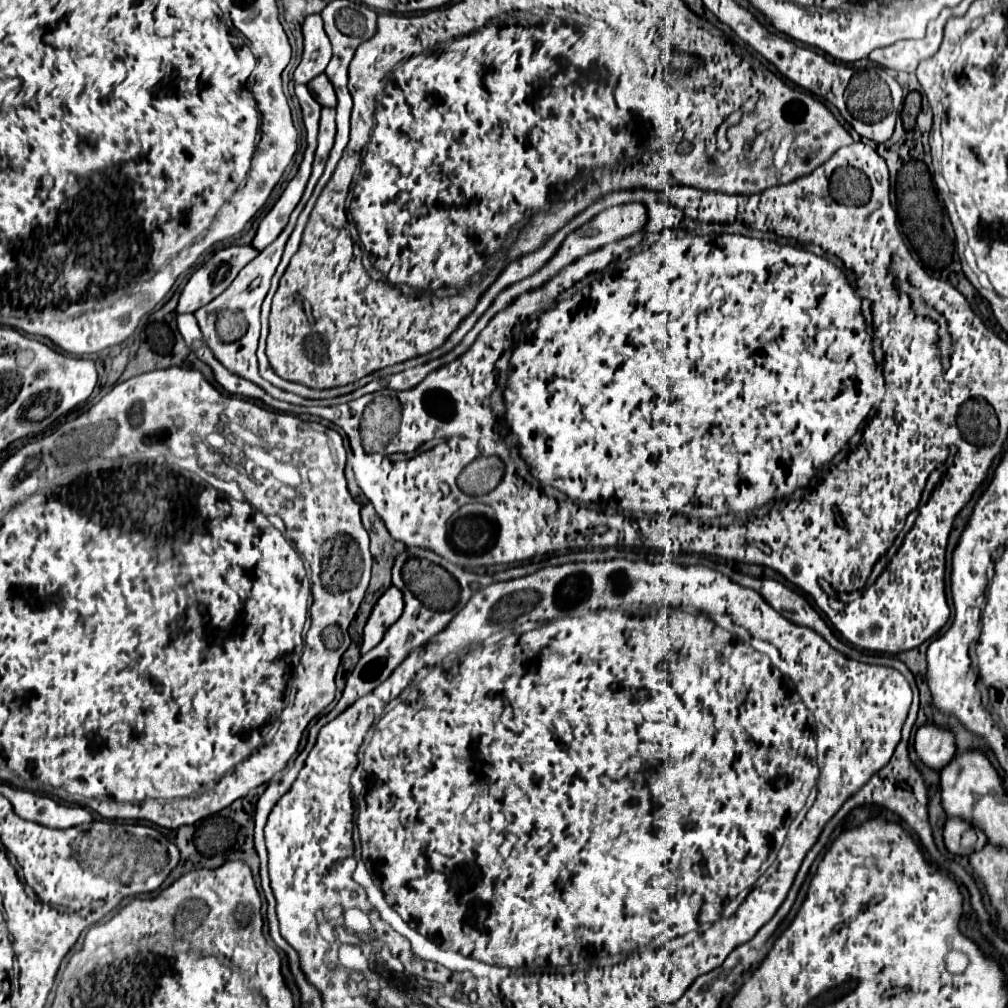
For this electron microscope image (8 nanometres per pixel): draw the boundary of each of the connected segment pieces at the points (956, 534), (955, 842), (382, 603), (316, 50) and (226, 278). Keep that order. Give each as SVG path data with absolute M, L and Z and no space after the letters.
M979 487L974 495L972 496L971 500L968 502L966 506L963 507L963 509L960 511L960 513L956 516L956 519L954 520L952 530L949 535L948 539L948 545L946 547L945 551L945 567L946 567L946 573L945 573L945 593L947 598L947 603L950 607L951 614L948 619L948 623L933 637L928 639L928 641L925 641L924 643L928 643L928 646L934 639L938 638L939 636L943 635L952 625L954 621L955 616L955 609L953 605L953 598L952 598L952 592L950 587L950 574L951 574L951 568L952 568L952 553L956 545L958 544L960 535L962 533L962 530L966 526L967 521L969 520L969 517L972 513L973 507L975 506L977 500L979 499L980 495L983 493L986 487Z
M948 817L946 821L946 827L944 827L944 843L946 843L946 849L950 853L960 853L962 847L960 847L960 837L962 833L970 827L970 823L966 819L960 819L960 817Z
M394 585L388 587L384 591L384 595L376 601L376 605L370 613L370 619L364 627L362 655L368 653L370 649L374 649L382 641L384 631L398 621L398 617L402 615L402 609L404 609L404 599L402 599L400 589L396 589Z
M308 15L302 25L304 35L304 55L294 73L296 83L308 83L316 75L324 73L328 61L332 59L332 47L322 27L320 15Z
M228 247L216 251L186 283L178 301L178 313L194 313L216 299L258 253L260 251L254 247Z

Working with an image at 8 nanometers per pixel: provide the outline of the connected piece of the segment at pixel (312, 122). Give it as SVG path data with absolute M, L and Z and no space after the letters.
M296 85L296 95L302 107L302 115L304 115L304 125L306 125L306 153L304 159L300 163L300 167L312 167L314 161L314 151L316 151L316 135L318 135L318 121L320 121L320 103L312 97L310 89L306 85Z

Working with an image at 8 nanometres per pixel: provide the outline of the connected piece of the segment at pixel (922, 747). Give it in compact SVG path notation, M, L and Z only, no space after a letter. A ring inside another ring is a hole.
M920 708L917 720L911 731L908 747L909 757L918 767L920 767L920 765L927 767L926 765L928 765L928 767L940 771L944 765L950 763L952 755L956 753L956 739L954 739L954 733L952 733L950 729L946 729L946 727L938 727L936 723L924 725L926 721L926 714L924 710ZM915 735L916 743L913 744ZM914 747L916 747L918 757L920 757L926 765L918 760Z

